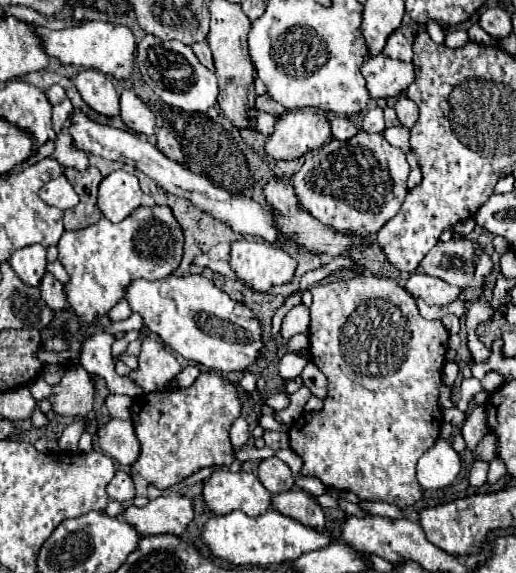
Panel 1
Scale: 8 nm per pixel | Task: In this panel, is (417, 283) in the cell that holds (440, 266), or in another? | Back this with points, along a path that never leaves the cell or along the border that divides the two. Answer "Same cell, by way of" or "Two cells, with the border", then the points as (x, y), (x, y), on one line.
Two cells, with the border (424, 273), (428, 276), (435, 276), (437, 279), (444, 280), (445, 283), (460, 288), (461, 292), (459, 298)

